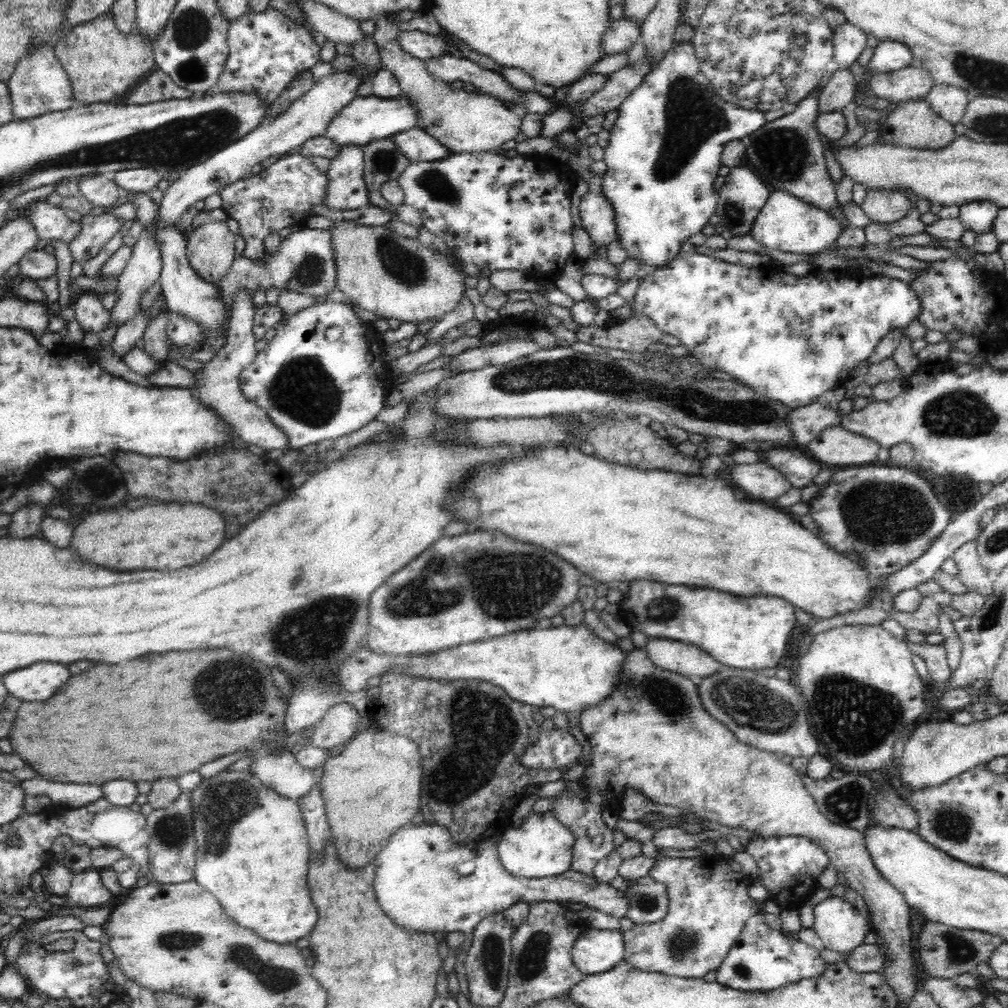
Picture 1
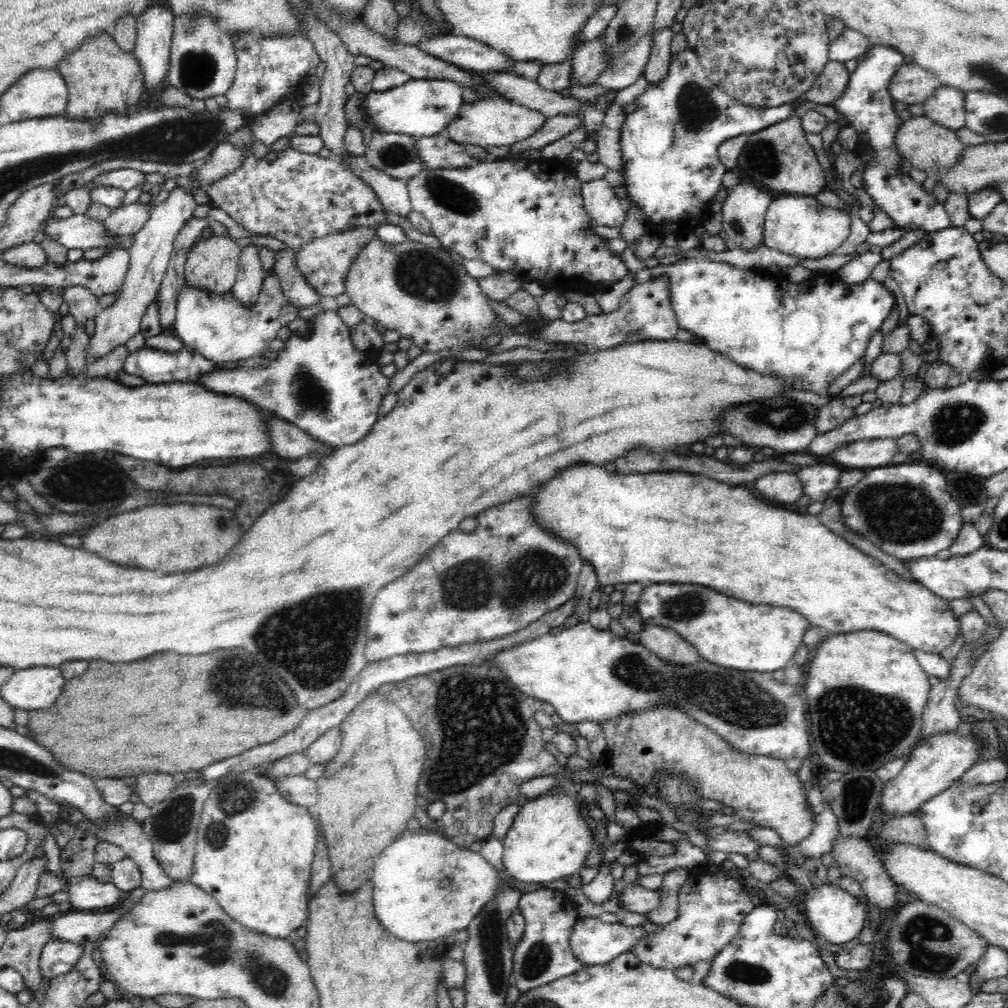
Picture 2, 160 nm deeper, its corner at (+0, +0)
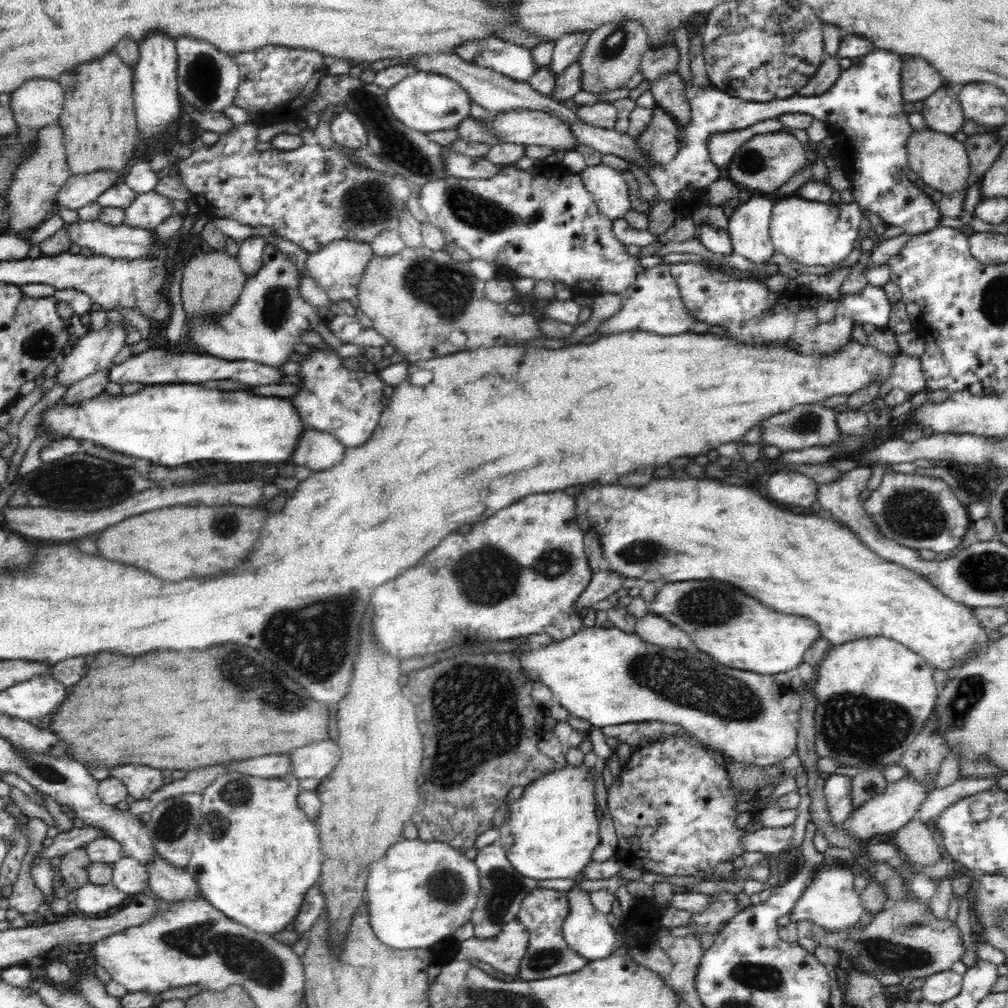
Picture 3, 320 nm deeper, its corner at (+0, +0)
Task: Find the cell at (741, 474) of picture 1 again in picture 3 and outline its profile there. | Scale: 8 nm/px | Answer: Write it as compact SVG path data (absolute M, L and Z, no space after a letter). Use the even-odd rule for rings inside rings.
M788 469L768 474L767 489L770 498L785 505L809 507L818 500L818 483L806 473Z

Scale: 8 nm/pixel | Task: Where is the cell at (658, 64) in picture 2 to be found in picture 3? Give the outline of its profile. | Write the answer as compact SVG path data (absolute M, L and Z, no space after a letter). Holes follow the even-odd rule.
M677 72L668 73L650 86L655 104L659 104L679 124L688 124L692 113L690 113L688 97L684 93L685 83Z

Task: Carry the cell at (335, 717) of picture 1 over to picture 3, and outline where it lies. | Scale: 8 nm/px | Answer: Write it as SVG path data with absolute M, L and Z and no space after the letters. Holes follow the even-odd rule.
M335 735L328 740L318 740L294 748L290 753L290 773L292 777L314 778L322 783L338 765L341 756Z

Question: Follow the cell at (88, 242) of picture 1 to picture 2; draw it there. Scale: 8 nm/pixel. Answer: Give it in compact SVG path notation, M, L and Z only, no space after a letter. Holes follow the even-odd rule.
M135 202L115 208L104 220L106 231L112 235L135 235L150 218L153 209L150 203Z

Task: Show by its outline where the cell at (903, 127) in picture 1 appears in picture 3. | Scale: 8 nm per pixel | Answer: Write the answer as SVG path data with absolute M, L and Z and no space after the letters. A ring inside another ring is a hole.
M922 128L910 134L906 142L906 152L909 170L914 170L930 188L942 194L956 194L966 190L970 178L969 156L964 143L954 139L952 135Z

